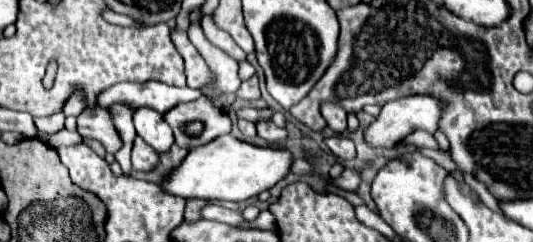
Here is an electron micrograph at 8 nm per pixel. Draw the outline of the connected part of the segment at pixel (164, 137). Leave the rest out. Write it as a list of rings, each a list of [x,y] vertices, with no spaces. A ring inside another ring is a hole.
[[[141,107],[133,115],[133,123],[137,129],[137,135],[145,139],[147,145],[151,145],[157,153],[167,153],[173,145],[173,131],[163,121],[163,115],[157,111],[151,111],[147,107]]]

